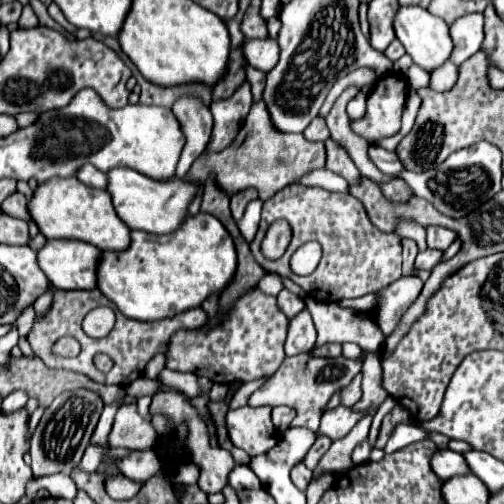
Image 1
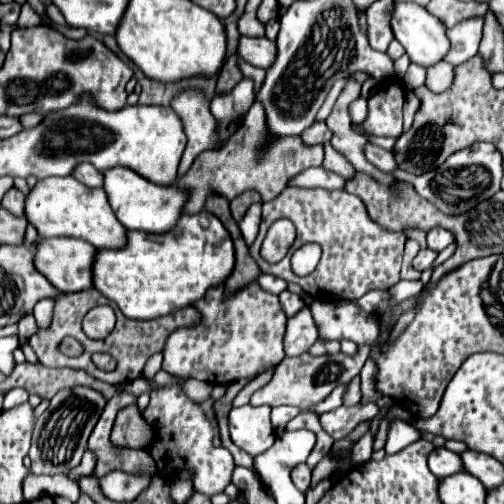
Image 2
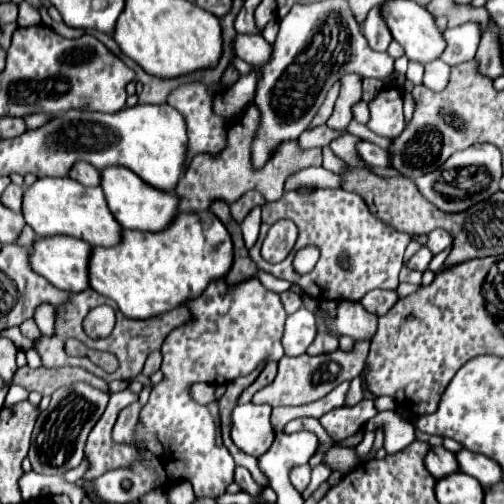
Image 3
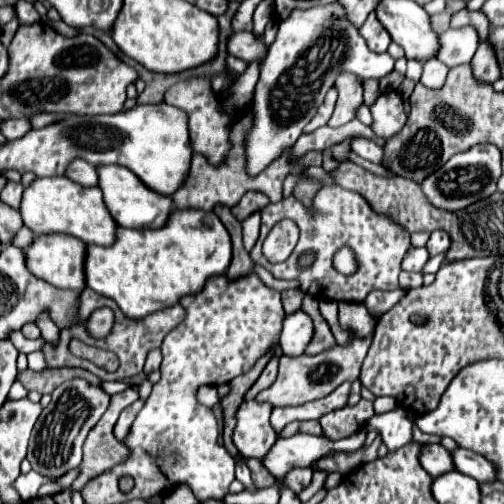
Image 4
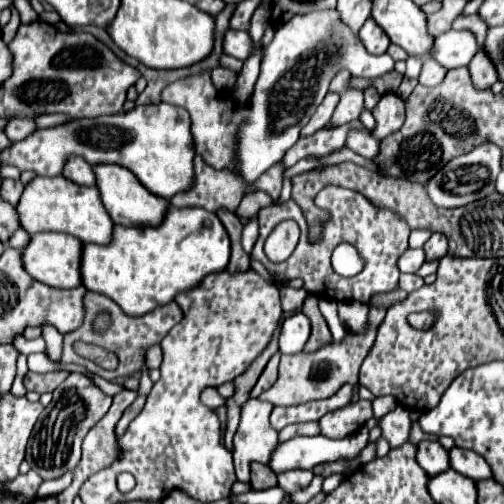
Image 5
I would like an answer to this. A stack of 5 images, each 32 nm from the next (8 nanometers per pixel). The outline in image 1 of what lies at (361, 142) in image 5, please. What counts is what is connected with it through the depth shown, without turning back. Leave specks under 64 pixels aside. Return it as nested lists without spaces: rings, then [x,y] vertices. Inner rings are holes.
[[[370,146],[368,154],[370,154],[372,162],[378,166],[378,170],[388,174],[388,176],[398,176],[400,172],[406,170],[396,152],[390,152],[390,150],[384,150],[384,148],[378,148],[378,146]]]

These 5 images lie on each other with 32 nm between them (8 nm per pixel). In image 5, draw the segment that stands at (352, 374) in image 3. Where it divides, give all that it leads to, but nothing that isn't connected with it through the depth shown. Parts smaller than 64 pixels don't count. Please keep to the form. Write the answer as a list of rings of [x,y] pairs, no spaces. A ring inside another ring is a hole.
[[[372,308],[370,310],[370,320],[368,320],[368,332],[362,336],[350,334],[346,336],[344,342],[332,342],[330,346],[314,352],[314,354],[306,354],[300,352],[296,356],[282,356],[280,360],[280,374],[278,380],[272,388],[268,388],[266,392],[262,392],[258,396],[258,400],[284,400],[284,406],[290,406],[290,402],[306,402],[306,400],[318,400],[318,398],[328,398],[332,396],[342,384],[356,384],[358,382],[358,372],[360,372],[360,364],[364,360],[364,356],[368,354],[368,348],[372,346],[372,340],[376,338],[376,328],[380,324],[380,320],[384,318],[382,308]]]

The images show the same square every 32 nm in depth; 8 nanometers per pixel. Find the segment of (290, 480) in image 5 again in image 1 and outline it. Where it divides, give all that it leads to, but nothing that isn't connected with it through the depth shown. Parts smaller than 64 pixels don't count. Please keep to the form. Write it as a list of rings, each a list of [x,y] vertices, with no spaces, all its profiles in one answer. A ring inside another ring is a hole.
[[[296,464],[296,466],[292,468],[292,482],[294,482],[296,488],[304,490],[304,488],[308,486],[308,480],[310,480],[310,478],[312,478],[312,472],[310,472],[304,464]]]

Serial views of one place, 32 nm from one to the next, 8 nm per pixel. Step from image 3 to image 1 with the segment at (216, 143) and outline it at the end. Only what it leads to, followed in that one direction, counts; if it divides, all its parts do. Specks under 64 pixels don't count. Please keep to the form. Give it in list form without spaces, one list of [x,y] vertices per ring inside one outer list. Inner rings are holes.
[[[180,98],[172,106],[172,112],[178,118],[180,128],[186,136],[186,144],[184,144],[180,162],[176,166],[176,176],[182,178],[182,176],[186,176],[192,162],[204,152],[204,148],[210,140],[214,122],[212,122],[210,110],[196,98]]]

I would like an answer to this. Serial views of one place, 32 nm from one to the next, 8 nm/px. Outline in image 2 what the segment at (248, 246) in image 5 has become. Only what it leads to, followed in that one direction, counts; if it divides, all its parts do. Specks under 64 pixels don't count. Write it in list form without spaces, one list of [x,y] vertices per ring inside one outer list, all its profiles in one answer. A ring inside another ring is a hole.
[[[260,202],[250,204],[246,216],[244,216],[244,218],[240,220],[240,224],[238,224],[238,226],[240,226],[240,232],[242,232],[242,236],[244,236],[244,240],[246,240],[248,246],[254,242],[256,232],[258,232],[258,224],[260,224],[260,208],[262,208]]]

